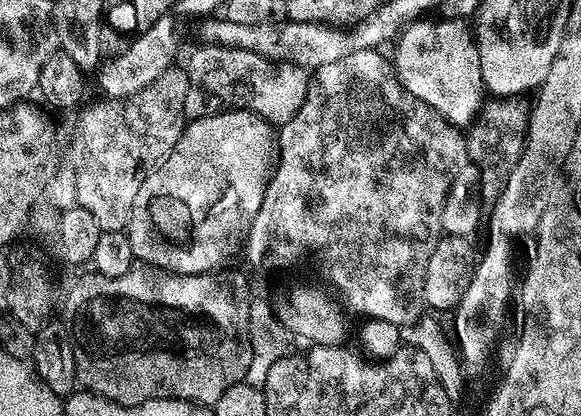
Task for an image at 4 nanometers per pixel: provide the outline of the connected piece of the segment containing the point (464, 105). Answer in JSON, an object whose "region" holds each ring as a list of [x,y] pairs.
{"region":[[[424,19],[409,24],[399,34],[398,40],[395,42],[395,45],[397,44],[396,57],[394,56],[396,77],[404,84],[406,91],[410,95],[422,99],[422,103],[426,103],[431,109],[438,111],[438,115],[442,115],[451,125],[466,127],[472,123],[481,110],[482,104],[480,105],[480,100],[486,97],[476,38],[473,30],[469,26],[468,29],[464,26],[467,24],[463,20],[446,19],[441,22],[432,24]]]}

